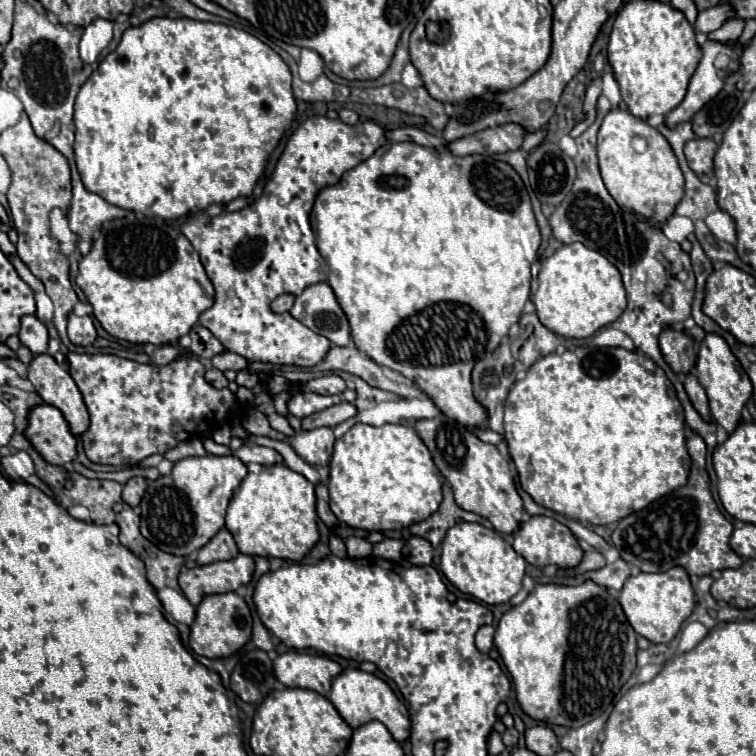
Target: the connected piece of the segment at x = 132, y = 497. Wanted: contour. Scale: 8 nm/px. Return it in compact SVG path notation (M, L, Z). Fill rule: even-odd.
M135 476L135 478L131 478L131 480L123 486L123 500L125 500L129 506L137 506L137 504L141 502L143 492L145 492L145 478Z

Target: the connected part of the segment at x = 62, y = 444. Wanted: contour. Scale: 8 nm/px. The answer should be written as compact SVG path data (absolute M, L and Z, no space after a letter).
M39 404L29 410L25 438L49 462L69 466L77 458L77 440L69 432L63 414L51 404Z

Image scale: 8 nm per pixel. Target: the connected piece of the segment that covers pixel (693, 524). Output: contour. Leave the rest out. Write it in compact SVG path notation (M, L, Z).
M691 434L687 448L693 462L689 482L647 508L619 520L613 530L613 544L621 552L621 558L641 568L641 572L665 572L679 564L689 574L705 576L715 570L737 568L743 562L729 546L733 524L719 512L709 492L709 474L703 470L707 454L703 438L699 434Z

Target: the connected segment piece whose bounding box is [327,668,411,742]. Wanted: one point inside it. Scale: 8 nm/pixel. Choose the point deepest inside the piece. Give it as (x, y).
(359, 697)

